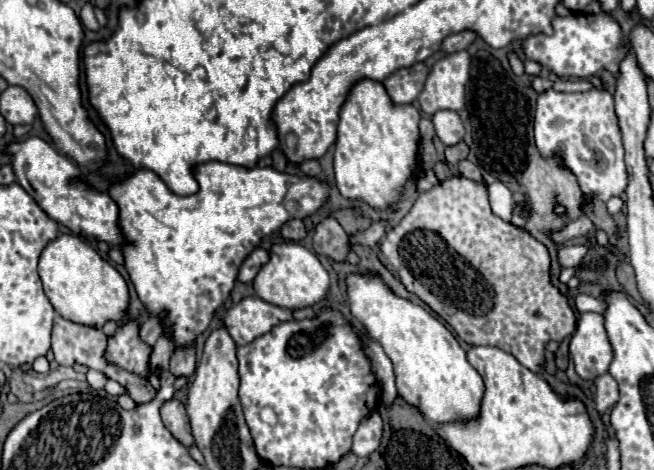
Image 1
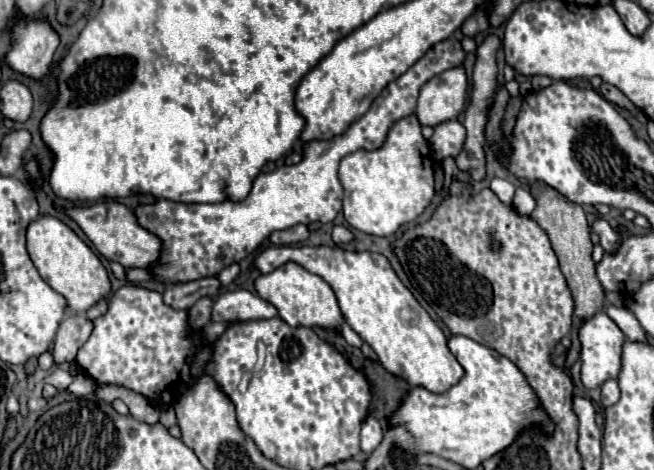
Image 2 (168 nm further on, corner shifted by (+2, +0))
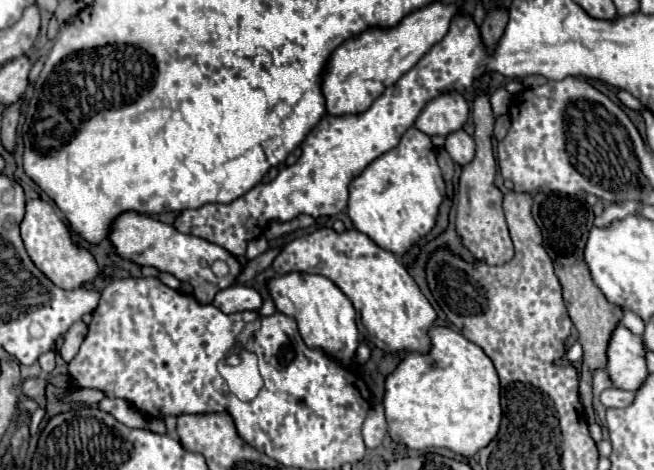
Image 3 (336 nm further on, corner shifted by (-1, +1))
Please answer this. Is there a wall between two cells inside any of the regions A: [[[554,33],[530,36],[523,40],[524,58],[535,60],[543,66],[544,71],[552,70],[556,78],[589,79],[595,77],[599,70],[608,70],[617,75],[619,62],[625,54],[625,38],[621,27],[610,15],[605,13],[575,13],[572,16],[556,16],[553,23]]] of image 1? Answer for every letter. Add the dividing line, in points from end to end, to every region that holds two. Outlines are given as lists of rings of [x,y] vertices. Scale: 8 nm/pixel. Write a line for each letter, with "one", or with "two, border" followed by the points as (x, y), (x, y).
A: one

